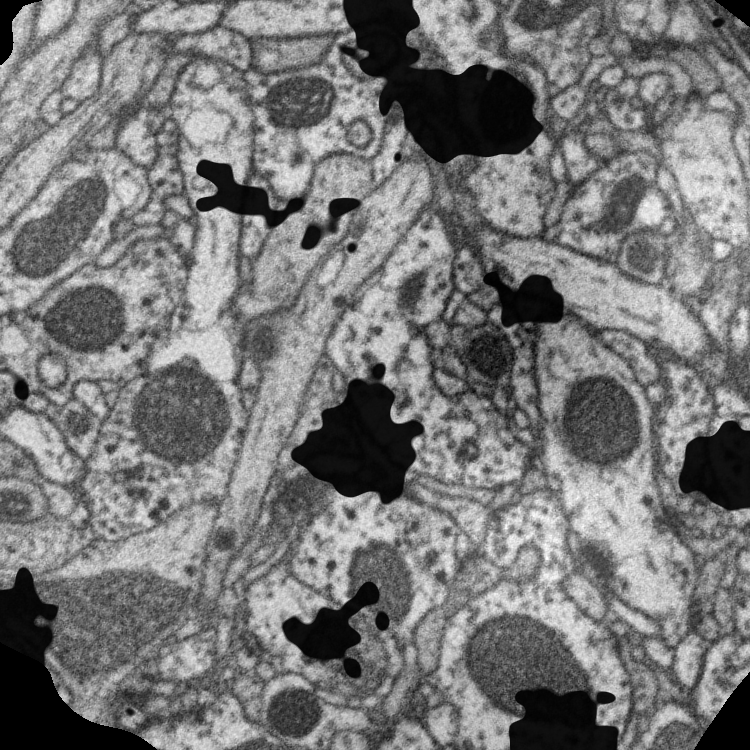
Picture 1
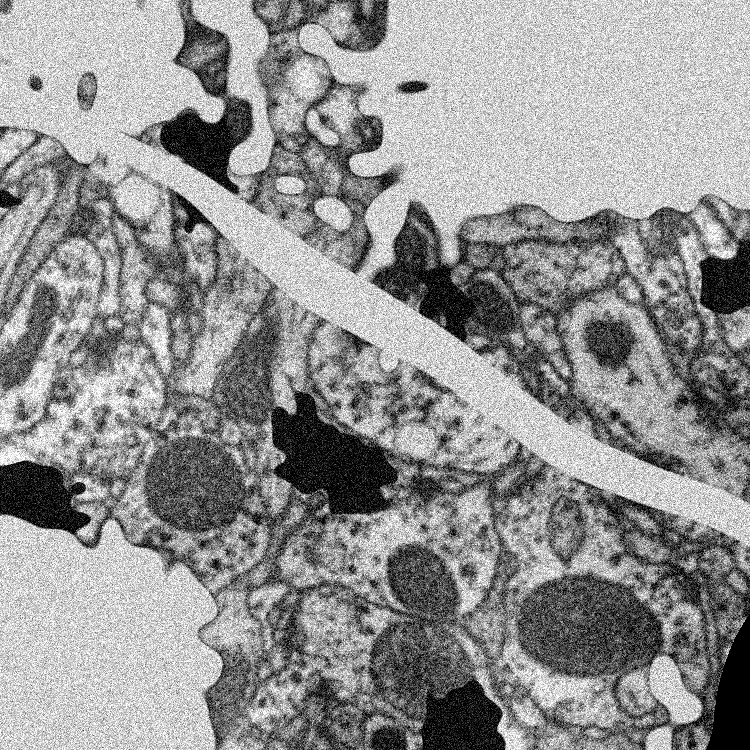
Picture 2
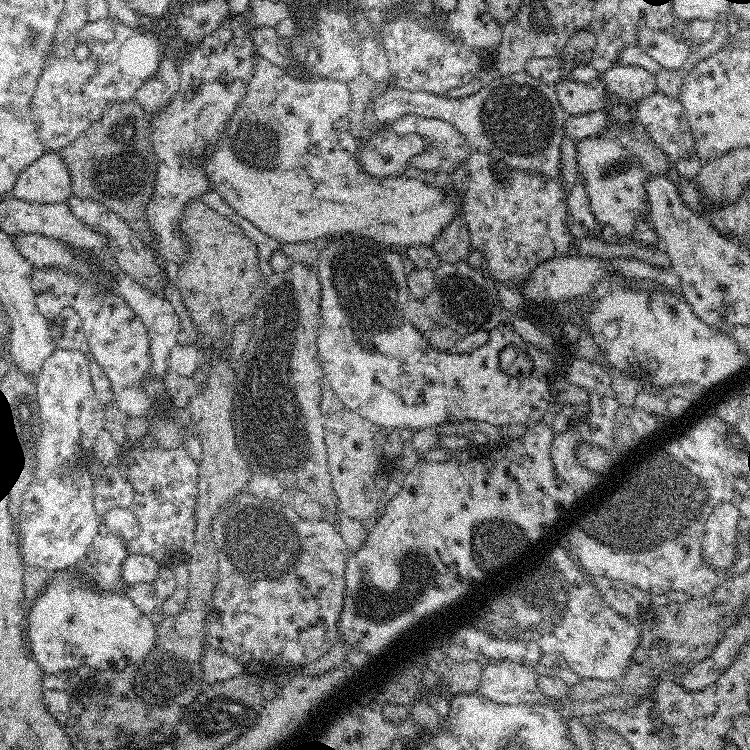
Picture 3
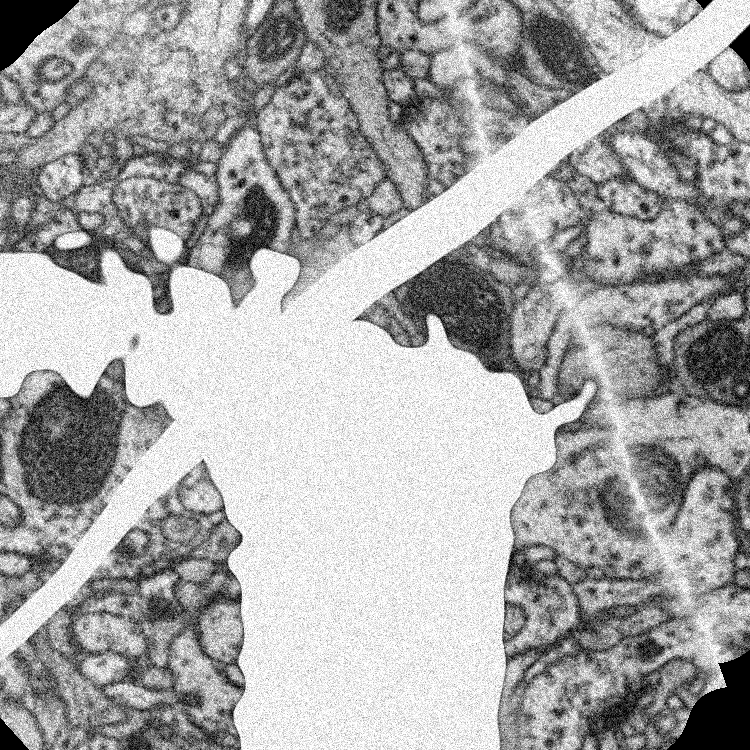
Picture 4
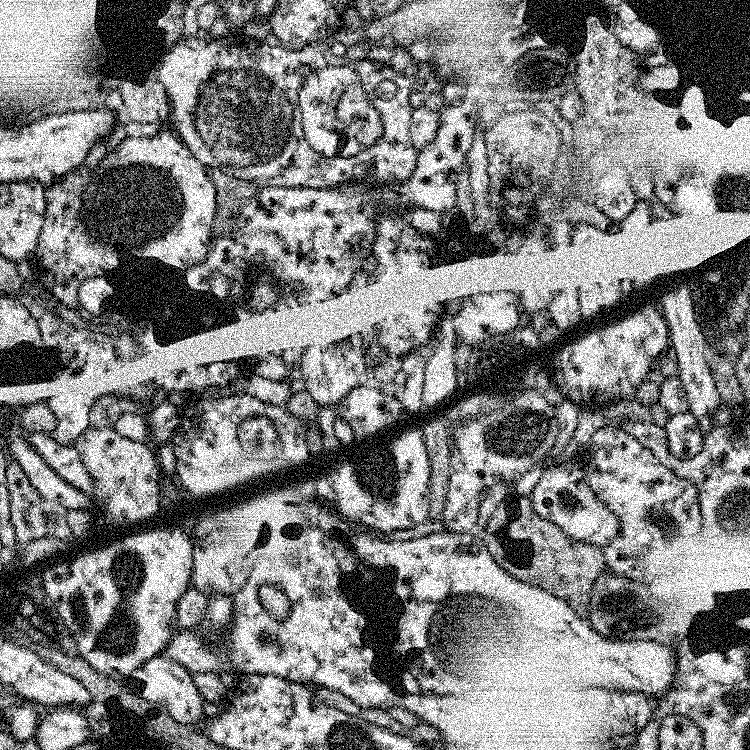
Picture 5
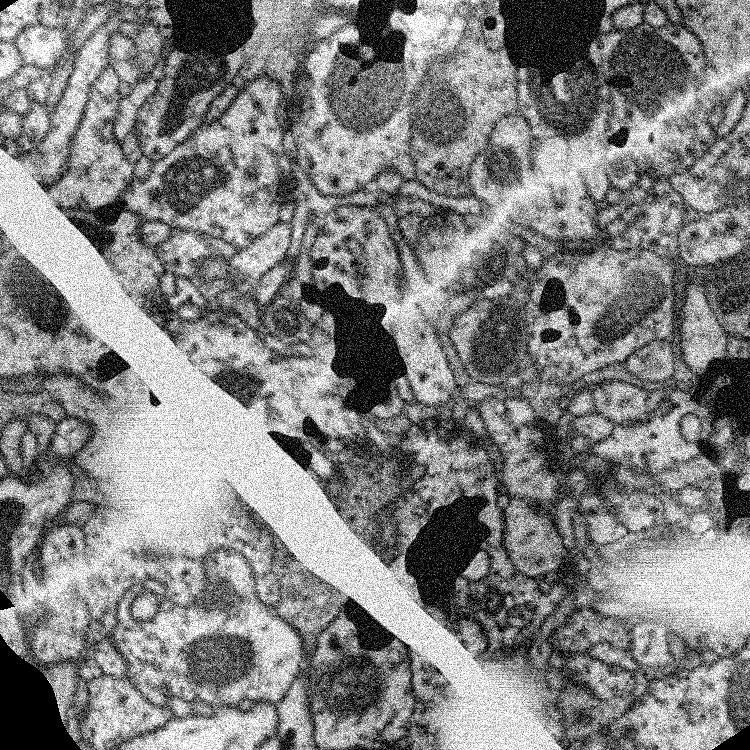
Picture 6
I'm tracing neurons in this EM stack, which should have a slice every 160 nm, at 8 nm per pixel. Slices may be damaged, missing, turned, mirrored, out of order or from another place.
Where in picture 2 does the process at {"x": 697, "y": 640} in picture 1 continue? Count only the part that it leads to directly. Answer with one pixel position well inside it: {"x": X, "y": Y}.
{"x": 747, "y": 552}

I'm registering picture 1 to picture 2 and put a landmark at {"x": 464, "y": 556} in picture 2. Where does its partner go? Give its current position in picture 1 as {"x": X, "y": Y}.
{"x": 425, "y": 558}

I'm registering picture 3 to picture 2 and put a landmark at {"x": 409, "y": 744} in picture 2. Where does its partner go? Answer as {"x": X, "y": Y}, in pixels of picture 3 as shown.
{"x": 518, "y": 662}

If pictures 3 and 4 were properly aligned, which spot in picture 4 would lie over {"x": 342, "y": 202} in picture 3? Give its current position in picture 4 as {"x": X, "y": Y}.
{"x": 540, "y": 509}

